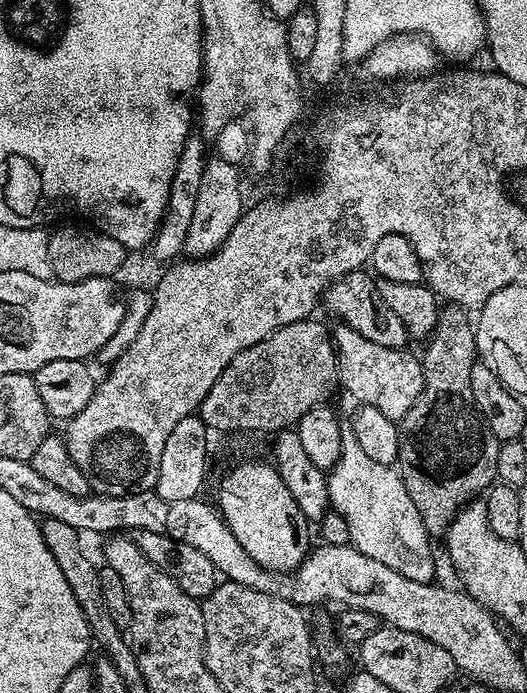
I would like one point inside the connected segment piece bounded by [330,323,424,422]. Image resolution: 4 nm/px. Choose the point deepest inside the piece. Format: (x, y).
(390, 379)

